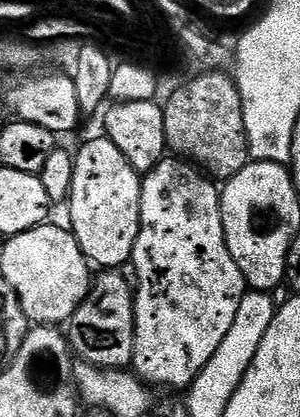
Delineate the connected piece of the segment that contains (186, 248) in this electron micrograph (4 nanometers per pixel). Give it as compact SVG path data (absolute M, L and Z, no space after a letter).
M168 156L160 161L152 170L143 175L140 184L140 231L138 240L134 244L134 252L130 263L131 269L136 269L134 278L134 297L136 299L136 335L134 336L134 356L131 369L137 378L149 387L169 386L172 390L183 391L191 386L198 372L218 352L218 344L230 332L230 324L234 324L234 316L238 313L238 304L242 304L242 296L249 289L249 284L242 276L238 264L234 264L234 256L230 256L230 248L226 244L226 236L222 228L222 214L220 212L220 190L217 183L207 173L201 172L195 165L181 160L176 156Z

